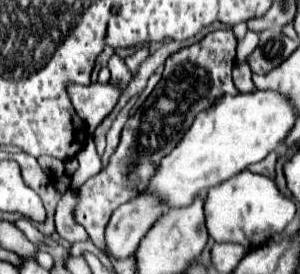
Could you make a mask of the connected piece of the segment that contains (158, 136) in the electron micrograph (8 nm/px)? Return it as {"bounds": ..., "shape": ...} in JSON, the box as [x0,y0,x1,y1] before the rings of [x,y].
{"bounds":[75,30,237,254],"shape":[[[221,30],[209,32],[203,40],[169,56],[165,60],[161,82],[151,92],[147,102],[139,108],[139,114],[127,120],[121,132],[121,142],[109,158],[109,164],[77,190],[79,202],[75,206],[75,220],[87,230],[89,238],[103,254],[107,254],[105,226],[113,210],[123,202],[139,196],[149,186],[149,180],[157,172],[161,158],[179,144],[199,112],[203,112],[223,94],[237,94],[237,88],[231,80],[231,70],[235,66],[235,48],[237,38],[233,36],[233,32]]]}

